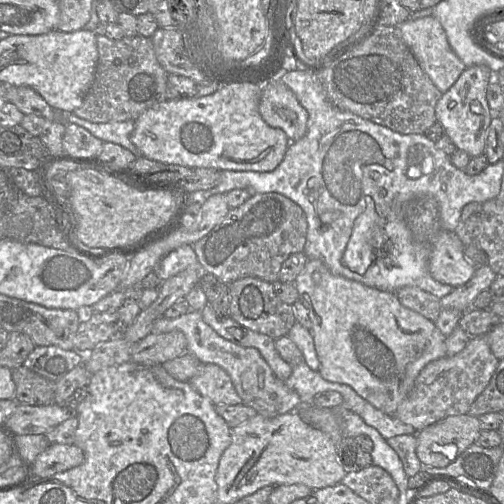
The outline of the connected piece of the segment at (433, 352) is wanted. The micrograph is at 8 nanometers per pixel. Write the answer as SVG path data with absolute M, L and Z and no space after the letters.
M308 259L304 269L295 279L294 284L299 294L298 300L301 301L307 308L310 320L312 322L310 332L314 339L315 350L320 363L318 372L322 378L330 382L349 385L357 392L358 395L389 416L394 416L400 403L413 389L415 380L421 370L431 361L446 356L446 336L441 333L432 321L428 320L421 314L404 307L394 292L387 292L374 287L366 286L360 282L350 280L339 275L334 275L320 259Z

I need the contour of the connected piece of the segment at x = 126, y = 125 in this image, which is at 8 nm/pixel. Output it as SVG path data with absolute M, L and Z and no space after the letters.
M71 113L66 119L66 125L69 123L76 124L86 129L93 136L101 139L102 141L121 145L139 157L141 154L130 139L134 130L134 121L135 120L93 123L74 115L74 113Z

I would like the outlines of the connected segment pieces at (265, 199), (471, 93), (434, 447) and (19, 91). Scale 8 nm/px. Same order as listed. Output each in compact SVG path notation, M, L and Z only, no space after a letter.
M276 192L252 194L242 205L230 209L218 225L192 246L201 270L213 274L224 284L229 285L244 277L258 277L274 283L278 280L283 262L292 254L304 252L307 227L304 211L291 199Z
M485 65L467 67L456 82L442 94L435 107L435 116L456 148L466 152L471 158L485 152L489 125L494 117L490 109L486 90L494 73Z
M448 416L417 431L417 457L423 465L446 467L477 441L481 431L478 417Z
M6 85L7 101L13 103L24 115L36 115L54 121L54 110L31 87Z

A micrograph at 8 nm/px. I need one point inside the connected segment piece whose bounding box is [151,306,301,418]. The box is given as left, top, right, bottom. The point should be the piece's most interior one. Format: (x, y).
(254, 381)

